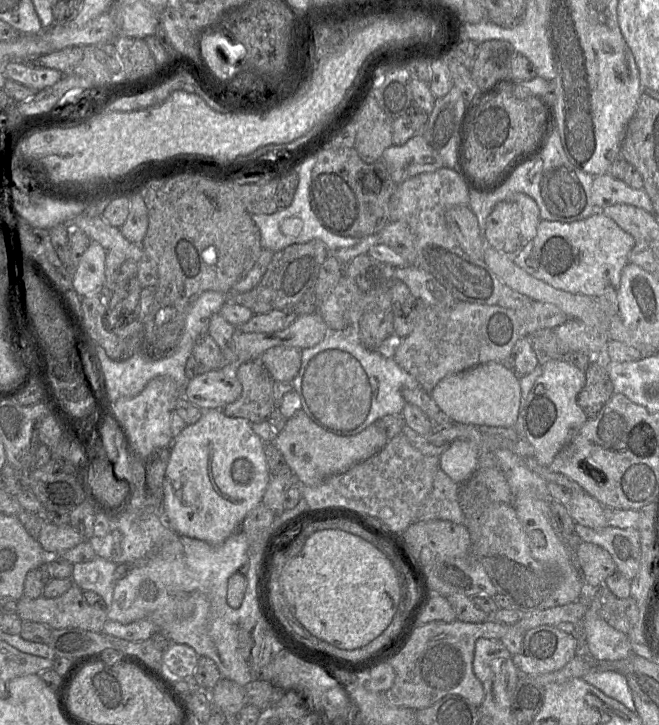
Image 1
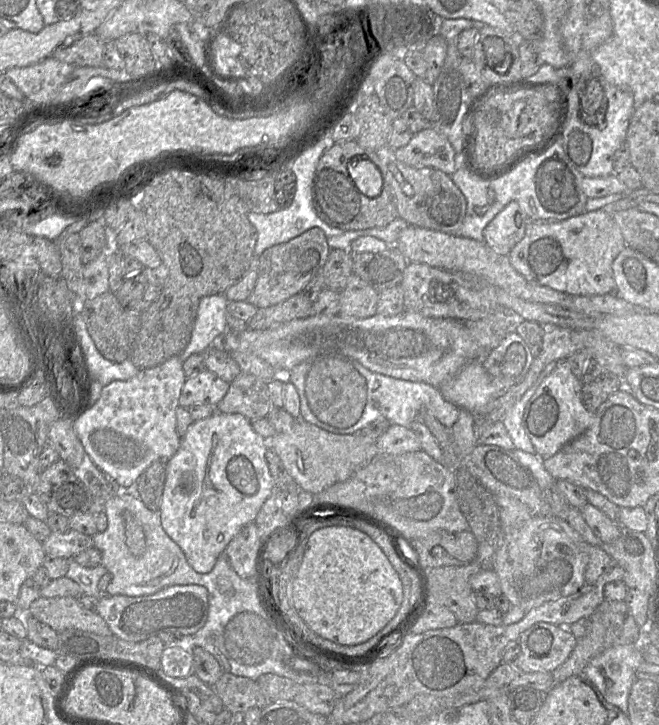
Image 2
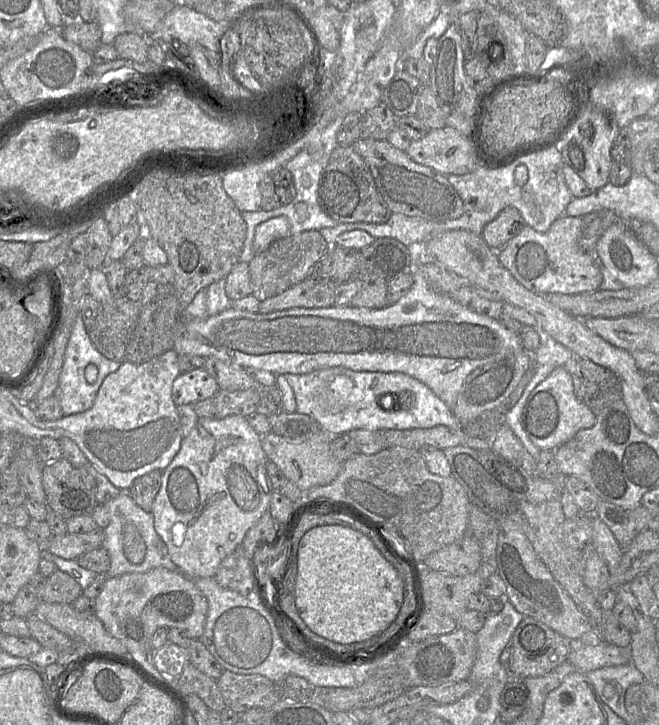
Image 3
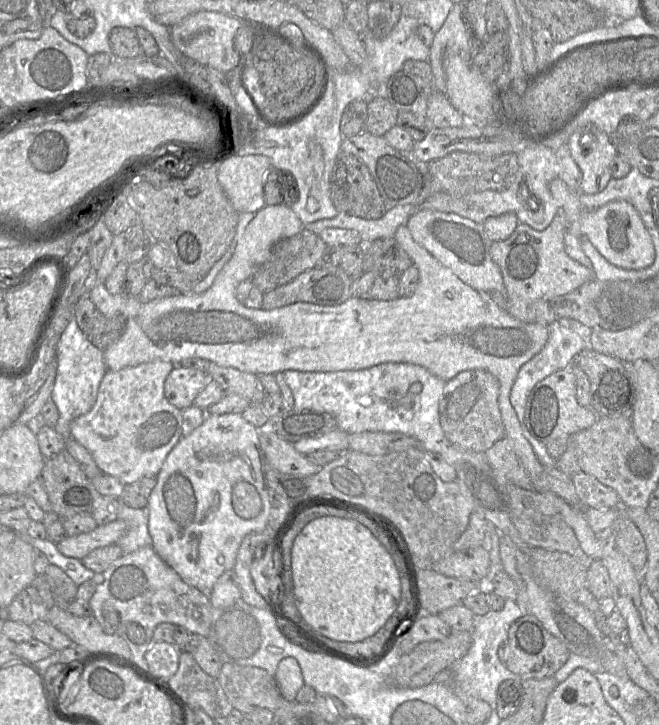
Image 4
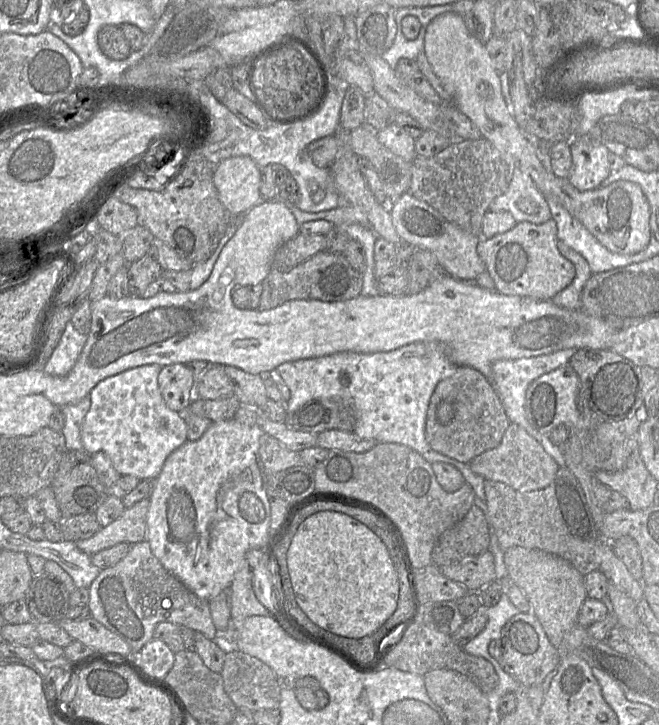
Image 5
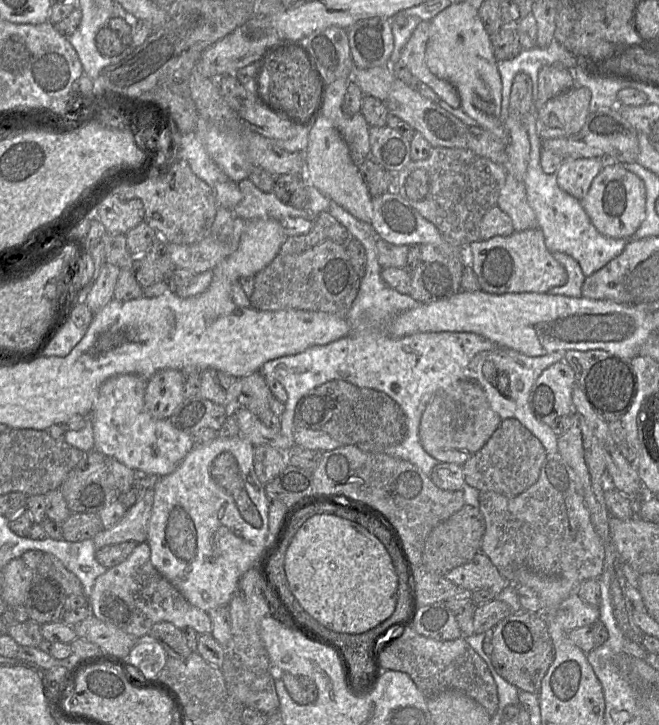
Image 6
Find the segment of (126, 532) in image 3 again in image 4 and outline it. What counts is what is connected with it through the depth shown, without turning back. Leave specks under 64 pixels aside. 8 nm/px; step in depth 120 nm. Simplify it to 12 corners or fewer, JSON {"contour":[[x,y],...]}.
{"contour":[[120,501],[127,524],[116,543],[124,554],[152,546],[146,509]]}

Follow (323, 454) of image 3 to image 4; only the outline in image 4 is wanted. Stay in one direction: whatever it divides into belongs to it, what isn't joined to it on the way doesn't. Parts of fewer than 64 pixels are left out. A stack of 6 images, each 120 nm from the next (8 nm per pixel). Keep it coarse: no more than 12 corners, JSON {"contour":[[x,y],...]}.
{"contour":[[268,427],[259,441],[268,465],[310,477],[322,467]]}

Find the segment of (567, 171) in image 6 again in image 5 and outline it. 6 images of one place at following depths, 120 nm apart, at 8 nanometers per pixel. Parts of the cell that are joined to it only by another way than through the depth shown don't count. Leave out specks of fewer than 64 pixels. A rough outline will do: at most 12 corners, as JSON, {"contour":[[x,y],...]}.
{"contour":[[589,135],[570,141],[568,180],[594,190],[610,175],[609,149]]}

